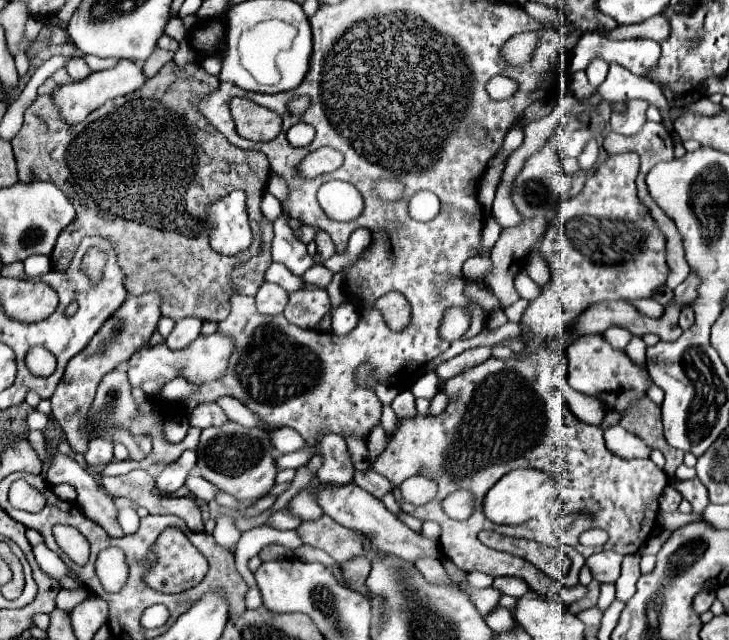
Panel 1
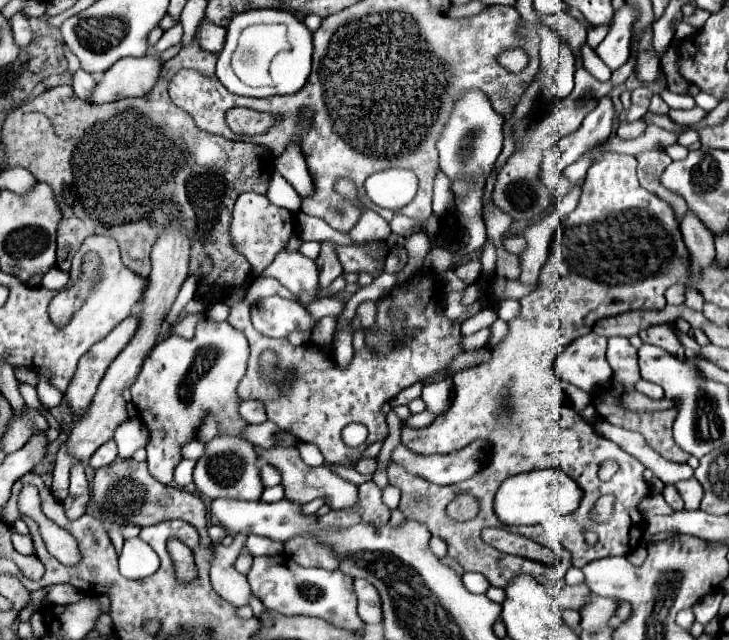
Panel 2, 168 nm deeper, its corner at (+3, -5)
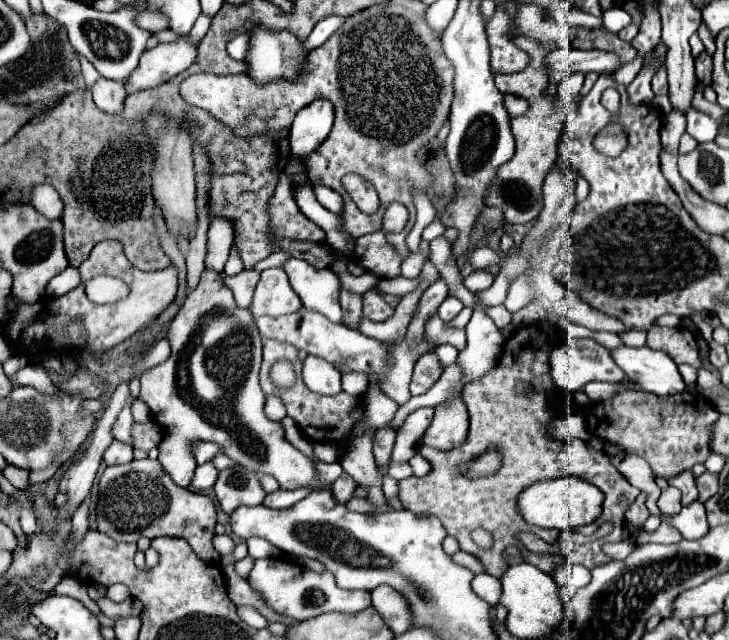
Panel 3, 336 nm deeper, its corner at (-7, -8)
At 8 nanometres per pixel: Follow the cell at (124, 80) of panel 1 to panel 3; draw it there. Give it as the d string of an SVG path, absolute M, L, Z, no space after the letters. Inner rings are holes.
M180 39L176 43L158 43L154 49L142 53L138 67L124 83L126 93L160 87L174 75L186 71L194 59L196 45L190 45L186 39Z

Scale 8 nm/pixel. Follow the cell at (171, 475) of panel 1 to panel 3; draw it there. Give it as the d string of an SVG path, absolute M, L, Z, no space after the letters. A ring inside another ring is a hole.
M208 461L204 465L196 467L196 473L192 477L192 487L194 489L210 489L216 483L218 477L218 469Z

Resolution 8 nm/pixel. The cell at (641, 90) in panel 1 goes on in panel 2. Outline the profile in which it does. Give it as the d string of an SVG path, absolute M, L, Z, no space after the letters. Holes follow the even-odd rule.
M622 6L622 10L618 10L614 16L608 36L596 46L598 58L610 70L620 68L628 60L628 36L632 36L632 20L636 20L636 12L632 12L628 6Z

